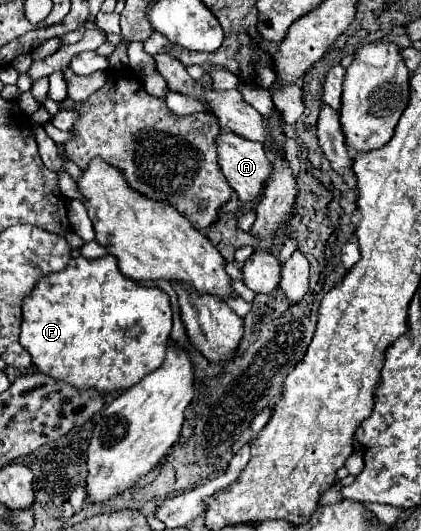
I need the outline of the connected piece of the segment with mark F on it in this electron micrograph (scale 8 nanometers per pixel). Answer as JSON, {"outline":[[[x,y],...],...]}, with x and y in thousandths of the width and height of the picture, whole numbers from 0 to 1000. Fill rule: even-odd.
{"outline":[[[249,480],[207,492],[169,488],[140,514],[102,522],[74,556],[55,567],[50,650],[74,665],[83,691],[183,733],[230,733],[245,740],[287,740],[368,699],[392,676],[392,650],[411,616],[411,582],[401,556],[373,540],[340,540],[287,518],[278,488]]]}

